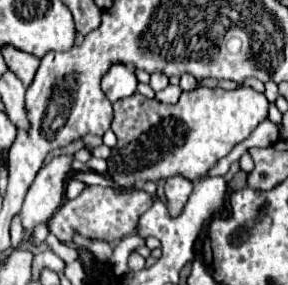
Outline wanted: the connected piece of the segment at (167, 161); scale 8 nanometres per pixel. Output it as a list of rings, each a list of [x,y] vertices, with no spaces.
[[[197,87],[185,91],[175,105],[165,105],[135,93],[117,101],[113,109],[115,119],[111,129],[117,135],[117,145],[107,159],[109,175],[121,187],[135,187],[135,183],[161,181],[173,175],[183,175],[189,181],[205,177],[221,157],[245,141],[267,119],[269,101],[251,87],[237,91]]]

